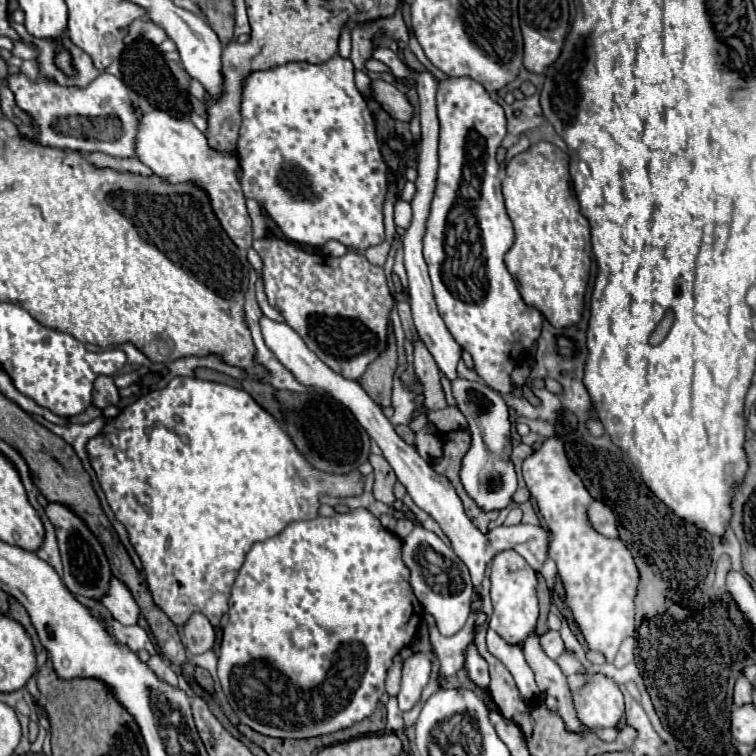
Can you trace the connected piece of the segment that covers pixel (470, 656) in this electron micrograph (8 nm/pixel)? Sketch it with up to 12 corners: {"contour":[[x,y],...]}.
{"contour":[[474,640],[466,646],[466,670],[480,688],[490,684],[488,662]]}

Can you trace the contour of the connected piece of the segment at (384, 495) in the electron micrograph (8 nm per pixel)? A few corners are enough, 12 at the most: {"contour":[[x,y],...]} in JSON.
{"contour":[[370,454],[374,496],[392,506],[394,470],[382,454]]}

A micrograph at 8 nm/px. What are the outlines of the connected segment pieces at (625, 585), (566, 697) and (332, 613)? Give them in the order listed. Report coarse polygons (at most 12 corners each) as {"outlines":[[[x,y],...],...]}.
{"outlines":[[[558,436],[522,464],[566,604],[614,662],[636,632],[638,566],[594,532]],[[536,632],[522,642],[540,692],[558,698],[566,728],[580,730],[566,676],[544,654]],[[368,510],[292,522],[232,586],[242,724],[374,712],[424,614]]]}

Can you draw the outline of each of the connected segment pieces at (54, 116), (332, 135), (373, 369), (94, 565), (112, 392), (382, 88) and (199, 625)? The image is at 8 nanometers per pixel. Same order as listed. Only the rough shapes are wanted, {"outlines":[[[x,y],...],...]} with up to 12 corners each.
{"outlines":[[[14,74],[38,144],[134,158],[138,108],[120,78],[88,88]],[[350,60],[242,80],[246,198],[298,244],[386,238]],[[396,342],[362,376],[362,388],[382,408],[390,406]],[[48,502],[64,584],[100,600],[112,576],[102,544],[66,504]],[[112,376],[94,380],[92,404],[106,408],[118,404]],[[372,82],[372,92],[394,120],[412,122],[414,106],[394,84]],[[192,614],[182,628],[190,654],[214,646],[216,632],[206,616]]]}

